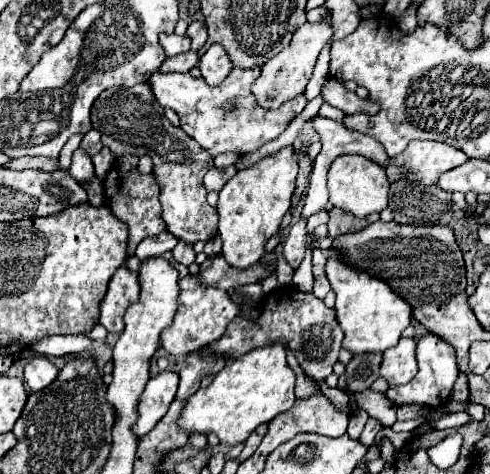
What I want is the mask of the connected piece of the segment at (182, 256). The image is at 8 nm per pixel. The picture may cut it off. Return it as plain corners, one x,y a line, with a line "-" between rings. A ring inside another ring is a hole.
178,241
178,245
172,249
172,253
174,253
174,259
176,259
178,263
182,263
182,265
190,265
190,263
194,263
194,257
196,257
192,245
182,243
182,241

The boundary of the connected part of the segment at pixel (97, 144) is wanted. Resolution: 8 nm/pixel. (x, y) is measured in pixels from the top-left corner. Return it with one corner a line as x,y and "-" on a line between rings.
90,129
86,135
84,135
84,139
82,139
82,143
80,143
80,147
92,157
92,155
96,155
100,149
102,149
102,141
100,141
100,133
96,131
96,129

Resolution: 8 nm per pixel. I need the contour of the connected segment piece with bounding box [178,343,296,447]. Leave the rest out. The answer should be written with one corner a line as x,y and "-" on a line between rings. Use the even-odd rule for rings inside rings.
282,343
252,349
250,353
240,355
240,359
228,363
208,387
200,387
188,399
178,425
186,433
198,431
208,435
212,431
218,435
220,443
234,447
244,443
258,425
272,421
294,405
294,385
296,375
286,363

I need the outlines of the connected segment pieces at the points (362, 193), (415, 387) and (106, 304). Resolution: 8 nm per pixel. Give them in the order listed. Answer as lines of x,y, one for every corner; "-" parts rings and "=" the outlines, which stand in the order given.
340,155
334,159
328,171
328,193
330,203
338,209
344,209
356,217
366,217
370,213
380,213
388,207
388,187
390,181
386,179
384,167
378,163
364,159
362,155
=
424,333
416,343
416,359
418,359
418,373
416,377
406,385
396,385
386,391
386,397
394,405
424,405
424,407
440,407
448,401
452,393
452,385
458,377
458,365
456,365
456,353
450,343
444,339
438,339
436,333
=
120,267
112,281
110,287
100,303
100,319
110,333
120,333
124,331
124,311
136,303
140,295
140,285
138,285
138,275
132,273
128,267

